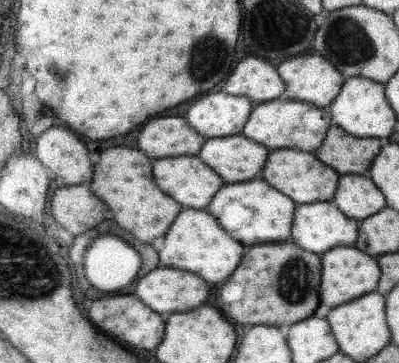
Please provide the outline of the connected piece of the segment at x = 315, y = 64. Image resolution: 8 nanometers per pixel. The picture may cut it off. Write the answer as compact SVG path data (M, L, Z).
M319 54L291 58L279 64L277 72L285 85L279 98L303 101L319 108L328 107L345 82L345 76Z

